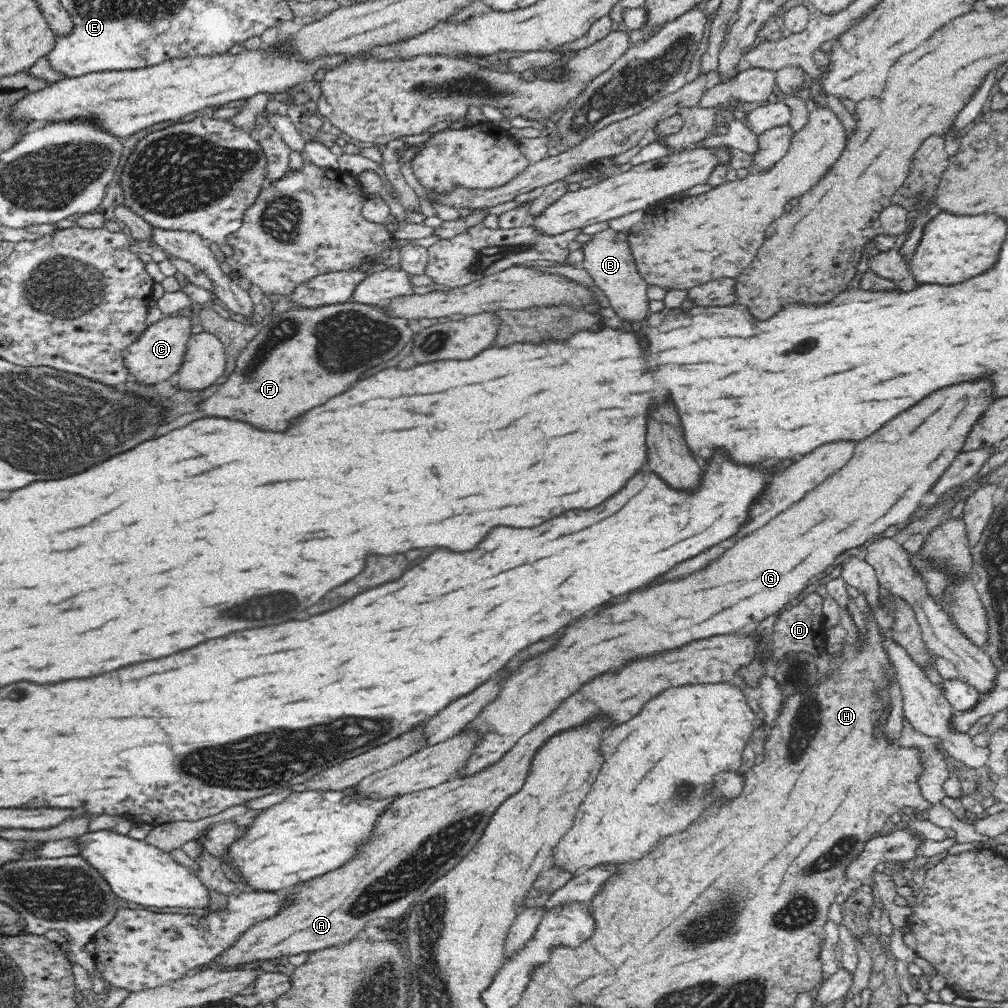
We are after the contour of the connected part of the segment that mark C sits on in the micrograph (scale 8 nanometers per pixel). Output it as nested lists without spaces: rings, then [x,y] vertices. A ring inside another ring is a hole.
[[[174,314],[173,317],[164,316],[150,326],[122,351],[121,361],[124,363],[127,373],[134,376],[135,382],[142,386],[153,386],[158,382],[168,380],[180,368],[188,339],[192,336],[190,332],[194,322],[194,319]]]

